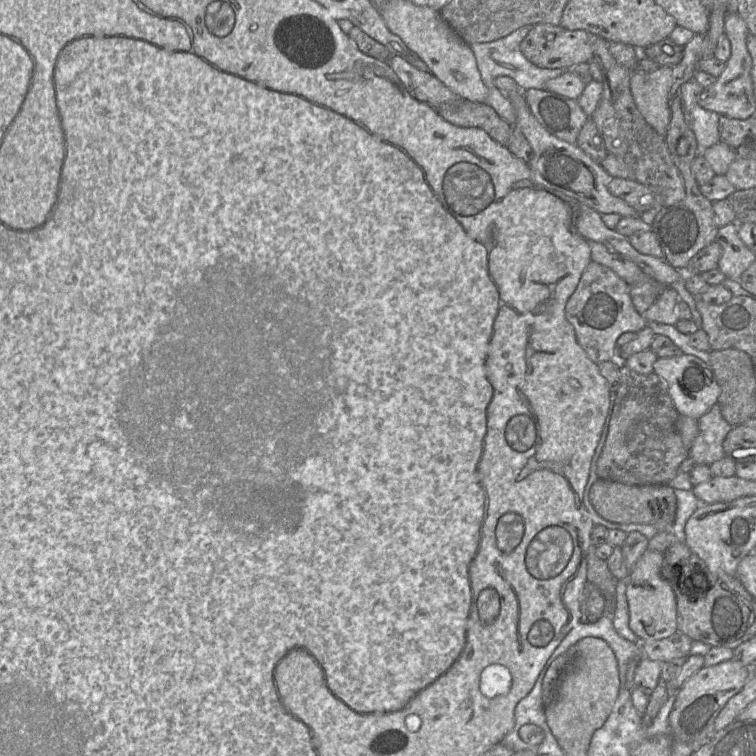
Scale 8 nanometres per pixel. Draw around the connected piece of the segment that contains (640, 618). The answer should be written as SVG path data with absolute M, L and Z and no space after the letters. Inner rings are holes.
M647 549L625 581L629 627L638 637L638 642L666 638L677 631L676 596L670 583L662 577L663 558L663 552Z

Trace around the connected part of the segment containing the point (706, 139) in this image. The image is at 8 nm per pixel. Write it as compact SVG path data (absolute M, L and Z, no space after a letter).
M699 105L693 106L688 114L688 124L695 135L700 150L705 150L720 142L719 116L719 114Z

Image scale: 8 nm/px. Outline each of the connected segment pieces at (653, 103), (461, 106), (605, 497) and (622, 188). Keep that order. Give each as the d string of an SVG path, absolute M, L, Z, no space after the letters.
M659 66L652 72L633 71L630 90L637 109L659 134L665 135L670 123L669 91L672 67Z
M456 99L435 109L443 119L454 125L481 128L492 139L505 146L509 141L513 126L483 102Z
M598 478L589 490L590 501L599 516L614 523L637 523L654 526L657 531L671 531L677 510L674 489L668 484L627 485Z
M611 178L608 182L609 192L623 199L639 214L650 210L654 206L654 193L636 180Z

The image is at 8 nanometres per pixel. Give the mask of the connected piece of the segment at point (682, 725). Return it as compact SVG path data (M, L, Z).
M733 658L713 666L703 666L693 674L675 692L675 703L669 715L673 739L690 744L694 751L710 742L715 737L715 719L728 700L743 688L750 668Z

